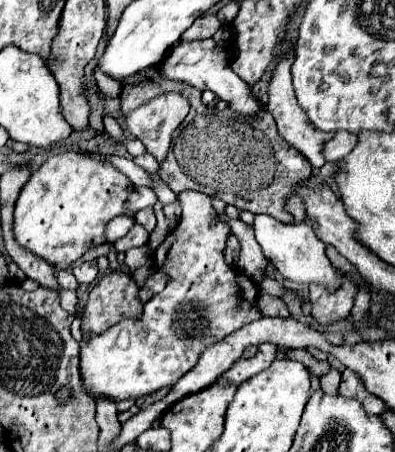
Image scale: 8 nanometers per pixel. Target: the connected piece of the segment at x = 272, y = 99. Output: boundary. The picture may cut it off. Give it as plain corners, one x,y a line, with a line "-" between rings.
285,46
283,54
285,54
285,58
277,64
277,70
273,72
273,78
271,78
271,84
269,84
269,104
267,104
267,110
273,114
273,118
277,122
279,134
291,146
295,146
311,162
313,168
321,168
327,162
325,160
325,154
323,154
323,148
325,148
325,142
331,140
333,132
321,132
319,128
315,128
311,124
311,120
307,120
307,114
299,106
299,100
297,100
295,90
293,90
293,84
291,84
291,70
289,68
293,64
293,50
289,50
289,46

